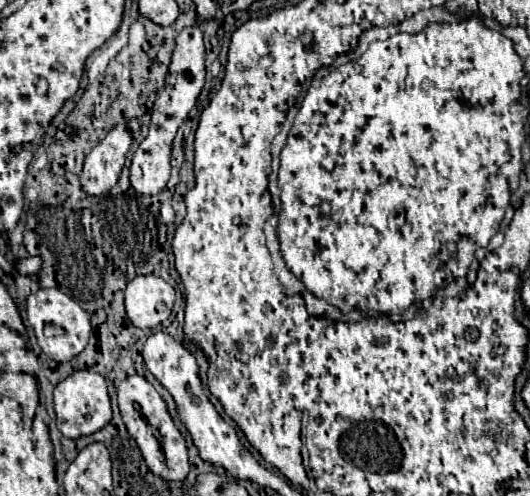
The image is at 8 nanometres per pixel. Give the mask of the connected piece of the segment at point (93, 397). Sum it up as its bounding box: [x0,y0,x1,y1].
[53,371,111,439]

